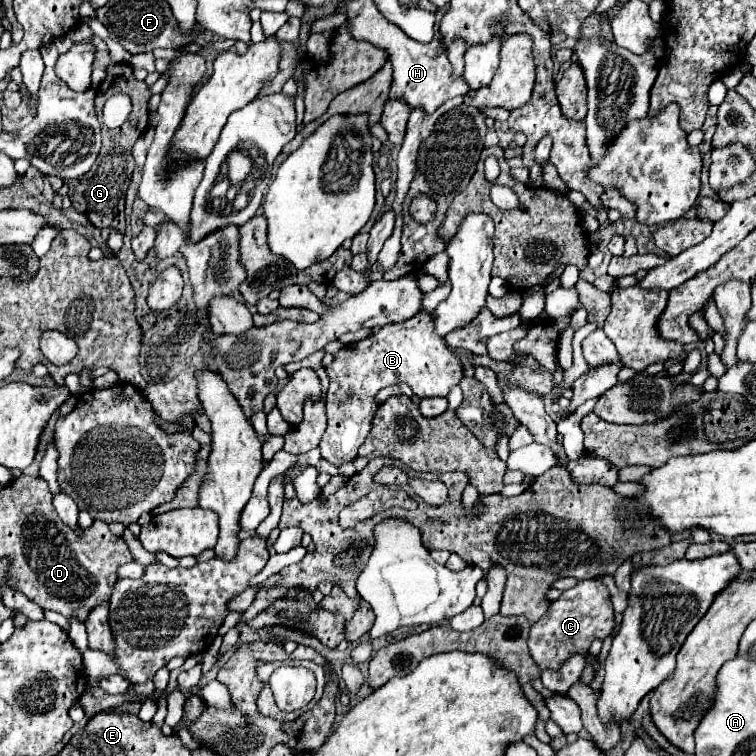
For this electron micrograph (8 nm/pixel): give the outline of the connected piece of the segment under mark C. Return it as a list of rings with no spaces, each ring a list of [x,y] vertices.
[[[583,579],[573,589],[563,591],[557,601],[551,603],[547,615],[543,615],[529,633],[529,651],[541,669],[557,669],[571,653],[587,653],[595,637],[605,639],[615,627],[613,605],[609,591],[601,579]]]

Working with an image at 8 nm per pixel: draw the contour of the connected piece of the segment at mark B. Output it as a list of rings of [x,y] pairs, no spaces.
[[[427,311],[409,321],[383,327],[379,333],[343,347],[327,367],[331,387],[323,393],[327,403],[327,431],[319,443],[321,455],[339,465],[343,459],[355,459],[359,445],[365,441],[373,415],[377,411],[375,393],[387,385],[405,381],[413,383],[417,397],[447,397],[451,387],[459,385],[463,375],[461,353],[447,347],[445,339],[435,333],[433,317]]]

